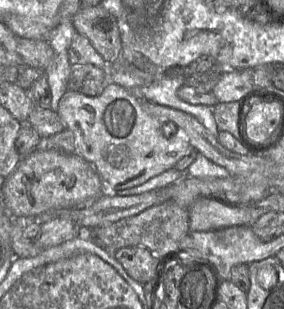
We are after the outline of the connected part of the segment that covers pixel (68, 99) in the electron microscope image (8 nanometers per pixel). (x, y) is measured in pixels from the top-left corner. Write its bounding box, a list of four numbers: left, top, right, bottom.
[56,82,192,194]

